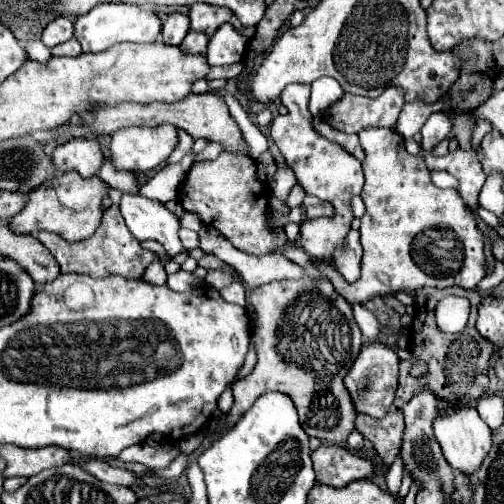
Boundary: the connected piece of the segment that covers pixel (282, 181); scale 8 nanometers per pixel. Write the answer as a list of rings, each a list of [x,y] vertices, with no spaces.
[[[288,166],[286,168],[280,168],[278,172],[276,172],[276,176],[274,176],[274,184],[272,184],[272,196],[276,196],[276,198],[280,198],[280,200],[286,200],[286,196],[288,196],[288,192],[290,192],[290,188],[296,184],[296,180],[294,180],[294,174],[288,170]]]

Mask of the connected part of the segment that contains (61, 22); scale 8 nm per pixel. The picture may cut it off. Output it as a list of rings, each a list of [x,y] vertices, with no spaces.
[[[64,16],[52,20],[52,22],[42,30],[42,42],[44,42],[48,48],[52,48],[52,46],[56,46],[56,44],[60,44],[60,42],[66,42],[66,40],[70,40],[70,38],[72,38],[72,22],[70,22],[68,18],[64,18]]]

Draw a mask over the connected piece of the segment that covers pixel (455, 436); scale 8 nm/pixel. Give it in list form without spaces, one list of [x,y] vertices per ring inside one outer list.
[[[474,408],[440,412],[440,416],[434,422],[434,434],[436,434],[436,440],[440,442],[444,458],[450,462],[450,466],[468,476],[474,474],[482,466],[482,462],[492,446],[492,438],[490,438],[492,432]]]

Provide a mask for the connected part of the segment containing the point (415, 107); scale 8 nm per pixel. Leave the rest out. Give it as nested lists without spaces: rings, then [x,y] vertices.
[[[420,102],[420,104],[406,104],[402,108],[402,114],[396,122],[396,130],[404,136],[404,138],[412,138],[416,132],[420,132],[420,128],[424,126],[424,122],[430,118],[430,114],[436,112],[436,106],[434,104],[428,104],[428,102]]]

